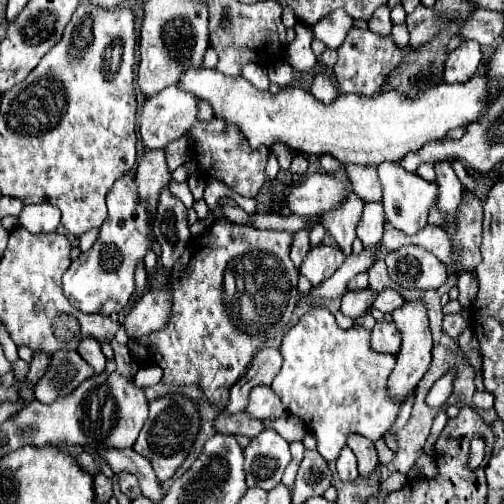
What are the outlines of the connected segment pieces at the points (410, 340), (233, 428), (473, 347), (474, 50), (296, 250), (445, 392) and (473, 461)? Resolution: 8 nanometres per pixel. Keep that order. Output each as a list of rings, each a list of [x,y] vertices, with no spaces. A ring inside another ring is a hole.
[[[420,301],[414,303],[406,303],[402,305],[402,309],[396,309],[392,313],[394,323],[400,331],[402,337],[402,347],[396,355],[396,367],[390,373],[390,381],[386,381],[386,389],[390,389],[390,397],[394,397],[394,401],[404,403],[414,389],[418,387],[420,379],[426,375],[430,361],[432,361],[432,335],[430,335],[430,327],[428,327],[428,315],[426,315],[426,307]]]
[[[220,413],[214,421],[214,429],[216,429],[216,433],[222,433],[222,435],[254,437],[264,429],[264,425],[262,425],[262,421],[252,419],[246,413],[236,413],[236,415]]]
[[[466,329],[466,331],[458,337],[458,345],[460,345],[462,353],[466,355],[468,363],[470,363],[474,369],[480,369],[480,367],[482,367],[482,357],[480,357],[480,351],[478,351],[478,341],[474,339],[472,329]]]
[[[476,41],[460,43],[446,59],[444,65],[444,81],[446,83],[462,83],[468,81],[482,63],[482,51]]]
[[[304,227],[304,229],[294,233],[290,249],[292,249],[292,261],[294,261],[294,265],[300,267],[302,259],[306,257],[306,251],[310,249],[310,227]]]
[[[456,369],[448,371],[444,377],[440,377],[434,387],[430,389],[428,397],[426,397],[426,405],[430,409],[442,409],[448,401],[448,397],[452,395],[452,387],[454,387],[454,379],[456,379]]]
[[[474,437],[472,439],[472,455],[470,455],[470,469],[476,469],[482,459],[484,459],[484,441],[480,437]]]

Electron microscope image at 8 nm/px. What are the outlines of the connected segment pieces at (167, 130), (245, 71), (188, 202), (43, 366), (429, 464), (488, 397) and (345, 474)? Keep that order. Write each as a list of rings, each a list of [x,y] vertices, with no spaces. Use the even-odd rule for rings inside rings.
[[[166,87],[158,95],[150,97],[142,105],[140,113],[140,135],[148,149],[164,149],[170,141],[190,133],[192,125],[198,123],[198,99],[190,97],[184,89]]]
[[[246,63],[242,67],[242,73],[240,73],[246,81],[250,81],[254,87],[262,89],[262,91],[268,91],[268,75],[266,75],[266,67],[260,65],[260,63]]]
[[[186,181],[180,183],[180,185],[174,185],[174,187],[172,187],[172,193],[174,193],[186,207],[192,207],[194,199],[192,199],[192,193],[190,193],[190,187],[188,187]]]
[[[34,353],[34,359],[32,359],[32,363],[30,363],[28,381],[36,383],[36,381],[42,377],[42,373],[46,373],[48,365],[50,365],[50,355],[48,355],[48,353]]]
[[[422,452],[418,456],[414,465],[423,472],[426,478],[432,478],[437,473],[436,462],[434,464],[434,458],[425,452]]]
[[[476,391],[472,400],[474,407],[478,407],[478,409],[488,410],[494,407],[494,395],[488,391]]]
[[[344,447],[344,449],[340,451],[340,457],[338,457],[338,461],[336,461],[336,469],[338,469],[342,481],[354,481],[354,479],[358,477],[356,455],[354,455],[348,447]]]

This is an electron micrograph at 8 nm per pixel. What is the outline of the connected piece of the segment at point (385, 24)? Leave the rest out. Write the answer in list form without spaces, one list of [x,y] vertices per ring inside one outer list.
[[[382,5],[378,11],[374,11],[372,19],[368,21],[368,29],[380,35],[388,35],[392,29],[392,21],[390,21],[390,11],[388,5]]]

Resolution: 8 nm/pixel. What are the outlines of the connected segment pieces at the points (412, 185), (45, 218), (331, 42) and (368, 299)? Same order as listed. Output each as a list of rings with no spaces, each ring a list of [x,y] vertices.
[[[388,161],[378,165],[378,179],[382,183],[382,205],[386,211],[386,221],[406,235],[418,233],[418,229],[426,225],[428,209],[436,201],[436,195],[438,195],[436,183],[424,181],[416,173],[410,173],[402,169],[398,163],[388,163]]]
[[[26,205],[20,213],[20,225],[26,227],[30,233],[52,233],[60,225],[60,213],[54,205]]]
[[[336,9],[330,15],[326,15],[322,21],[318,21],[312,27],[312,31],[314,31],[314,37],[322,41],[328,49],[336,49],[344,41],[346,33],[352,29],[352,23],[354,19],[348,17],[346,11]]]
[[[346,293],[342,297],[340,311],[352,319],[358,319],[362,313],[372,309],[374,297],[378,297],[378,293]]]

